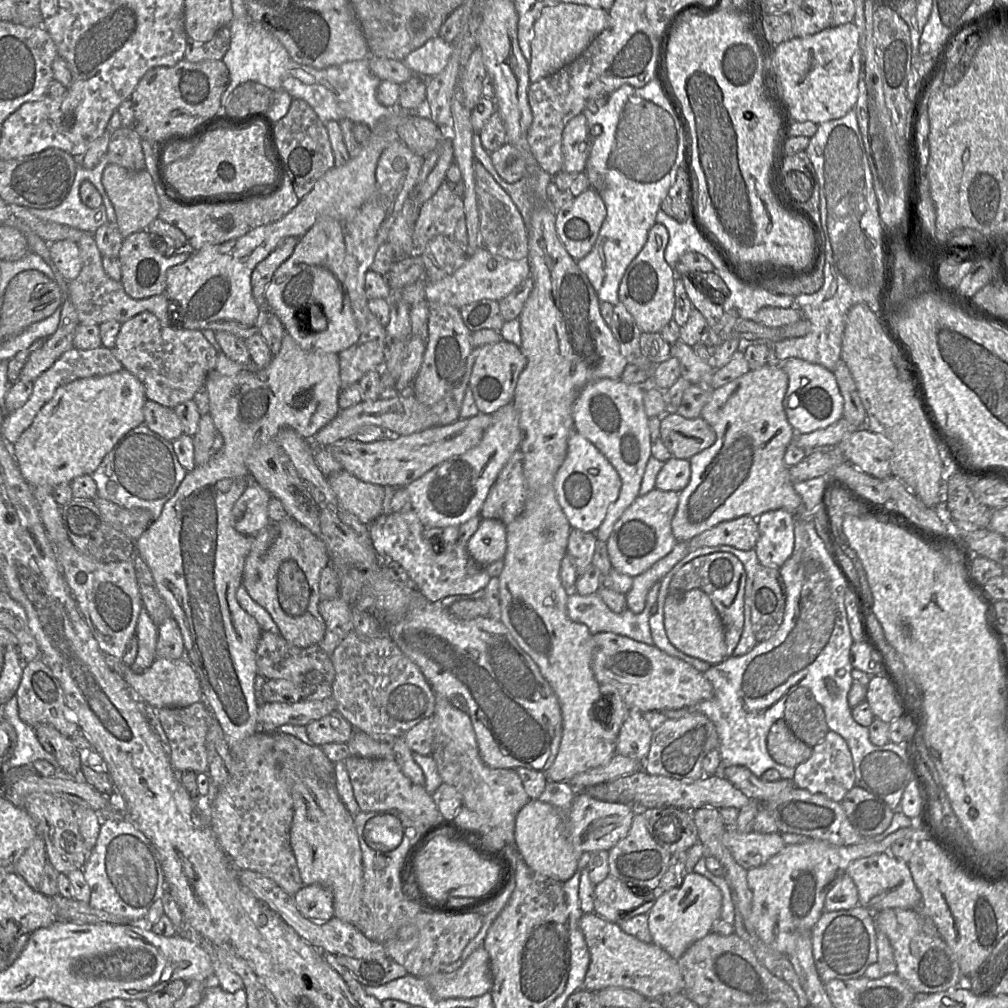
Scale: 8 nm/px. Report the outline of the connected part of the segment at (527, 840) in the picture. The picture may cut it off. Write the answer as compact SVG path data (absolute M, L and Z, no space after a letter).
M578 792L562 819L551 804L530 800L521 808L515 821L515 845L523 861L535 872L565 882L577 870L584 852L609 851L623 839L632 824L636 808L625 803L605 802Z

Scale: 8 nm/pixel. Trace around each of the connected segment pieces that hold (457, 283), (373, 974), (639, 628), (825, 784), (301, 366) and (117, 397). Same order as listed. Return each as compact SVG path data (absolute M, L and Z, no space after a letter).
M480 246L469 252L466 261L452 275L433 283L426 283L425 299L428 303L440 302L457 309L483 299L501 300L530 276L528 258L510 260L490 253Z
M337 955L339 964L349 969L363 986L377 987L390 981L409 975L407 970L389 957L382 959L355 959Z
M575 592L569 595L567 600L569 618L574 622L586 625L592 635L600 632L612 632L647 645L653 645L649 618L656 612L657 603L651 609L643 609L639 614L635 614L629 609L615 613L597 592L586 596Z
M829 730L825 737L812 747L810 757L795 767L792 781L796 788L823 794L830 800L840 803L846 793L855 786L852 756L845 740Z
M288 333L283 336L279 352L264 369L259 369L252 360L248 364L239 364L222 351L217 353L215 367L209 372L205 387L210 402L209 414L223 437L223 446L212 454L207 463L186 474L175 494L164 504L160 517L152 521L135 542L136 553L149 567L158 593L179 626L185 648L184 659L199 678L202 702L221 725L229 748L257 732L259 705L254 684L257 676L256 651L262 633L255 618L236 599L236 591L243 583L252 537L235 529L232 509L252 482L247 459L254 450L268 443L283 428L292 428L301 437L312 440L340 412L338 355L305 351Z
M126 369L105 376L77 379L57 388L32 424L11 446L21 474L32 487L55 487L61 483L71 483L78 476L91 475L119 439L144 422L143 407L146 401L144 385Z

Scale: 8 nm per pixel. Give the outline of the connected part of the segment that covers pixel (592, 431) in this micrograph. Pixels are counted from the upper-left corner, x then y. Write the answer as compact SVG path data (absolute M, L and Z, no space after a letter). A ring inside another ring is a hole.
M604 378L586 385L573 405L575 429L591 441L617 470L622 486L617 500L595 532L597 540L606 542L623 512L640 496L639 489L651 455L650 430L643 402L646 385L626 384L620 378Z

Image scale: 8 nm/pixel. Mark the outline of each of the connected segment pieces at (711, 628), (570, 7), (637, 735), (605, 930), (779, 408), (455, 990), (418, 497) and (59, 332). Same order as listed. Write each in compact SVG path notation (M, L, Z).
M700 589L669 594L664 603L664 627L669 641L682 653L711 665L726 657L726 642L721 618L709 596Z
M563 2L544 7L534 23L529 63L530 82L537 82L577 59L592 40L608 26L608 22L609 13L603 8Z
M630 708L617 737L616 753L643 762L650 749L652 732L643 713Z
M593 912L581 916L579 927L590 953L582 988L595 993L607 987L628 988L651 1000L682 993L684 981L677 960L660 946L640 941L622 931L617 923L609 922Z
M765 364L728 384L710 389L711 398L702 408L700 416L715 430L716 441L689 459L690 480L679 493L678 506L671 522L672 533L677 541L689 541L723 521L745 515L758 518L764 512L776 509L787 510L795 517L806 515L802 498L795 491L789 467L784 462L786 449L796 434L783 406L787 387L788 376L783 368Z
M483 946L474 950L453 973L437 973L424 978L436 1000L473 998L490 993L492 976L489 955Z
M511 402L493 413L492 424L475 447L438 464L408 484L405 488L409 493L411 509L423 526L460 526L478 515L502 468L519 449L521 439L519 413Z
M65 299L62 307L58 327L56 331L43 340L40 347L34 350L24 365L19 380L35 381L43 372L50 368L66 351L73 347L73 337L76 327L79 324L77 311L70 299Z

